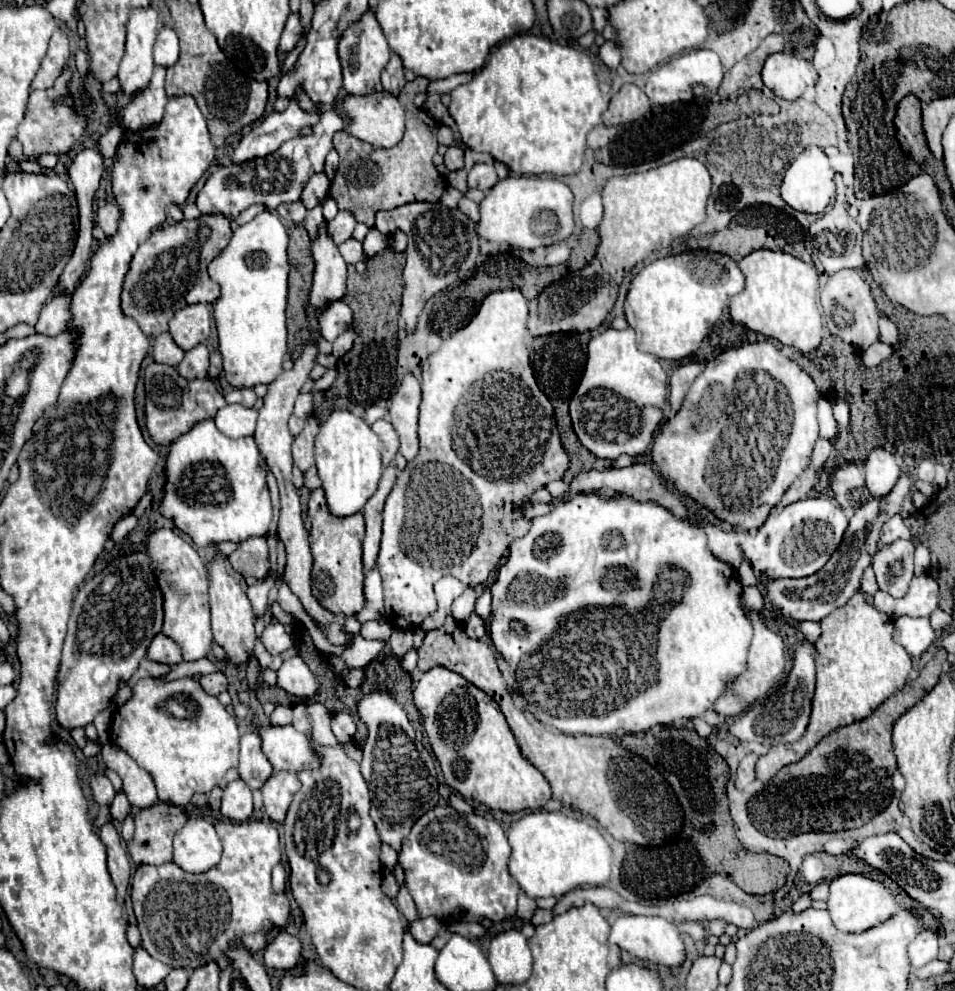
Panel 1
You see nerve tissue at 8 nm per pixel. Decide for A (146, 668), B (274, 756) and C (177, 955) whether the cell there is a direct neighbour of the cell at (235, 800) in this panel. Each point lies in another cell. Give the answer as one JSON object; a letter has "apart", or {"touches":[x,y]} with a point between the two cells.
{"A":"apart","B":"apart","C":{"touches":[236,821]}}

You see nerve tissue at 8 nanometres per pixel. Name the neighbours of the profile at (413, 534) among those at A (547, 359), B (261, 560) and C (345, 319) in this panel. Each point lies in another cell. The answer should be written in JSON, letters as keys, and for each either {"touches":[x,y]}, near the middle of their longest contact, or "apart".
{"A":{"touches":[556,428]},"B":"apart","C":"apart"}

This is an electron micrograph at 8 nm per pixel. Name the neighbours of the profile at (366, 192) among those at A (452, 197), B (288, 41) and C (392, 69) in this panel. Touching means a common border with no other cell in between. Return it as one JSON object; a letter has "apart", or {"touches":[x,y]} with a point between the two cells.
{"A":{"touches":[442,193]},"B":"apart","C":{"touches":[401,88]}}

